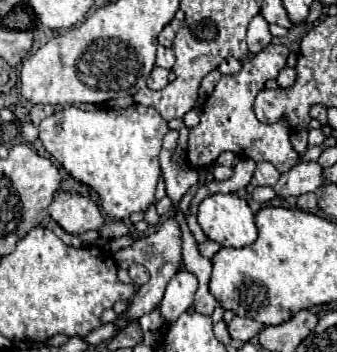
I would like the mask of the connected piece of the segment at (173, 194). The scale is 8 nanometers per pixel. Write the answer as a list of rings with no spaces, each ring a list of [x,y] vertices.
[[[169,130],[163,138],[163,146],[161,146],[161,154],[159,154],[159,162],[161,162],[161,170],[163,170],[163,178],[165,178],[165,188],[167,188],[167,196],[173,202],[179,202],[181,196],[195,184],[199,184],[199,174],[197,169],[188,167],[188,165],[175,164],[171,162],[171,154],[173,148],[177,144],[177,130]]]

